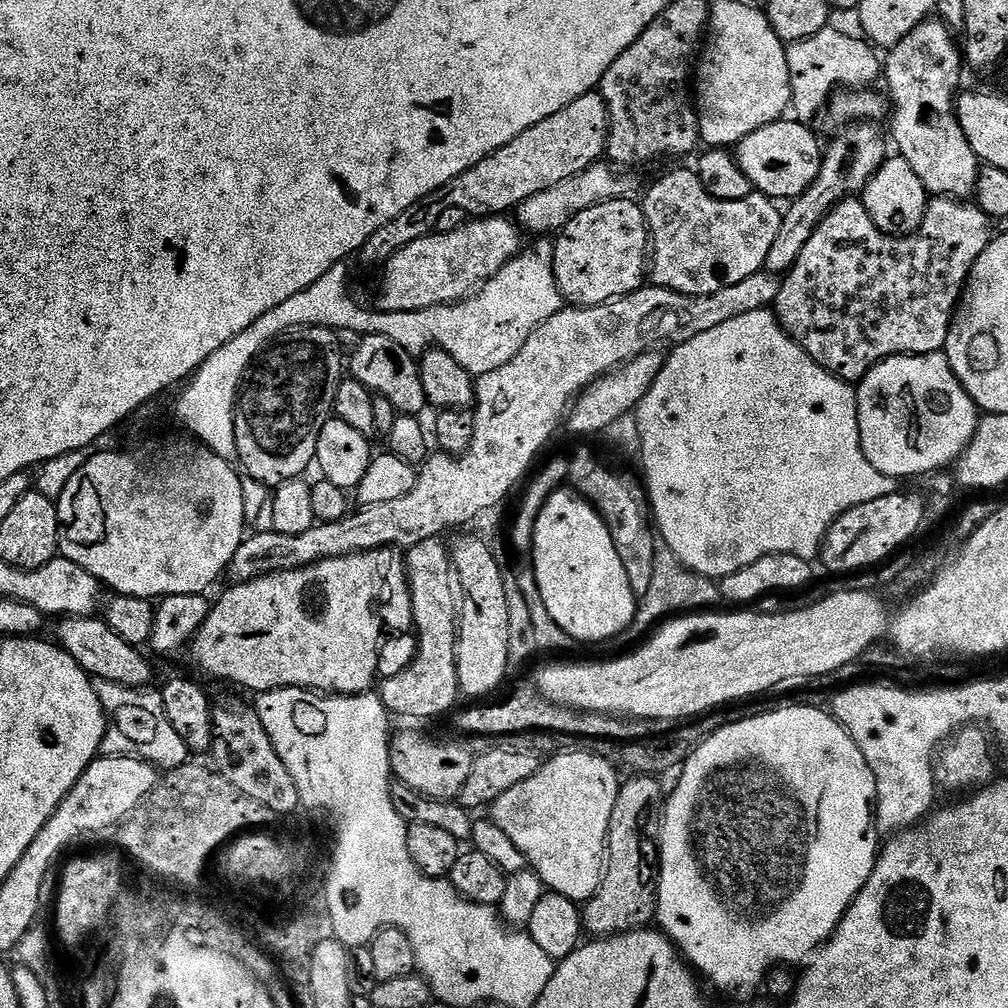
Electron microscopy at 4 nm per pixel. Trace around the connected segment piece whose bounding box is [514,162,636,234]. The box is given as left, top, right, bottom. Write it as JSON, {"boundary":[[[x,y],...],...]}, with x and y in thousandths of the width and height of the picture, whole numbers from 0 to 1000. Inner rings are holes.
{"boundary":[[[592,161],[587,163],[581,169],[577,169],[577,173],[569,173],[569,177],[561,177],[559,181],[554,181],[554,185],[546,185],[546,188],[538,188],[538,192],[530,192],[526,196],[522,196],[522,200],[518,200],[510,208],[511,221],[515,223],[521,231],[555,231],[556,227],[562,225],[568,216],[570,216],[573,212],[577,212],[577,208],[585,208],[585,204],[595,202],[599,198],[614,198],[616,196],[626,195],[628,193],[627,189],[631,187],[631,179],[627,175],[630,174],[616,173],[606,162],[603,161]]]}

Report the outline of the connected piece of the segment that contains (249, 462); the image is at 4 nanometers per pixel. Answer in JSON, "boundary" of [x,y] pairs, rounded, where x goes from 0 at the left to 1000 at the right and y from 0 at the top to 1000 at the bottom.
{"boundary":[[[299,323],[287,328],[280,329],[273,333],[266,341],[259,345],[258,350],[250,356],[250,362],[244,367],[244,371],[238,380],[238,390],[234,392],[234,442],[233,451],[238,451],[237,463],[243,469],[247,468],[258,480],[267,480],[267,485],[272,486],[278,480],[283,480],[289,476],[299,475],[303,471],[302,467],[306,463],[311,463],[313,454],[313,443],[315,435],[319,431],[319,423],[327,416],[331,409],[333,399],[333,388],[338,377],[343,373],[343,353],[337,350],[337,337],[332,328],[327,325],[318,325],[316,323]]]}

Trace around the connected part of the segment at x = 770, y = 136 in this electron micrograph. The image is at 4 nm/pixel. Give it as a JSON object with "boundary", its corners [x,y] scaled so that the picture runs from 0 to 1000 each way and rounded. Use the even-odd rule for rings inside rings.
{"boundary":[[[775,117],[748,129],[736,142],[729,144],[728,154],[736,173],[744,177],[747,188],[767,199],[785,200],[795,194],[813,172],[815,143],[810,140],[801,122],[790,117]]]}

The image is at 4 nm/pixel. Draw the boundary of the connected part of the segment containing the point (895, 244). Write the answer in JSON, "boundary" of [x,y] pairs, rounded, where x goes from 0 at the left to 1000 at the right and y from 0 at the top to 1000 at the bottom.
{"boundary":[[[930,194],[922,197],[921,207],[917,209],[915,216],[915,224],[911,224],[911,228],[904,234],[880,234],[875,228],[871,228],[871,224],[867,224],[863,212],[859,212],[856,201],[852,197],[838,197],[830,202],[822,210],[821,215],[810,225],[804,240],[800,240],[800,245],[796,247],[796,252],[792,252],[790,263],[775,277],[772,296],[768,303],[770,314],[773,315],[774,322],[782,328],[782,333],[788,335],[788,339],[792,339],[792,343],[796,343],[796,347],[800,347],[800,351],[804,351],[804,355],[808,355],[808,359],[812,359],[812,363],[815,363],[820,369],[827,371],[840,381],[848,382],[857,376],[858,371],[868,361],[873,361],[882,353],[918,353],[936,346],[940,337],[944,314],[948,313],[952,296],[956,292],[956,283],[960,280],[962,268],[966,264],[966,260],[970,260],[974,248],[978,248],[985,233],[985,219],[973,206],[969,206],[964,200],[945,198],[943,194]]]}

